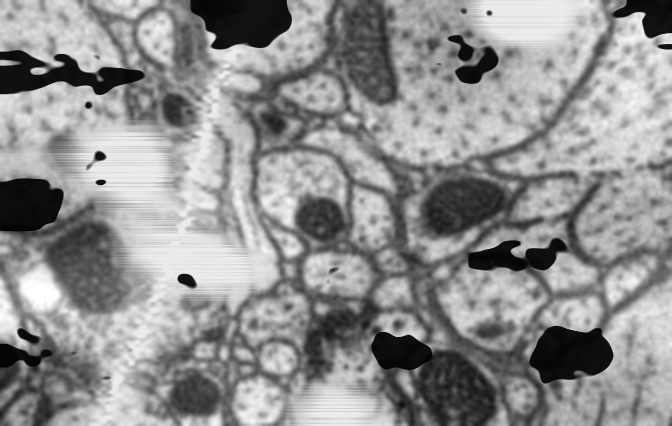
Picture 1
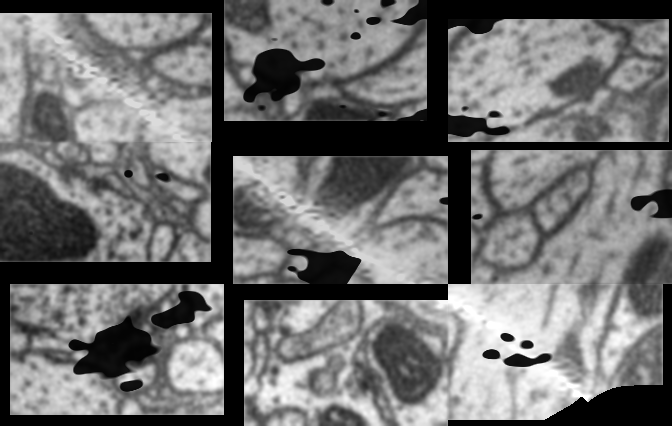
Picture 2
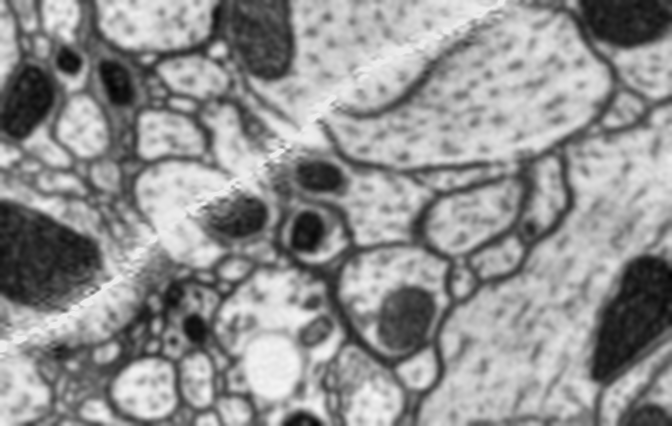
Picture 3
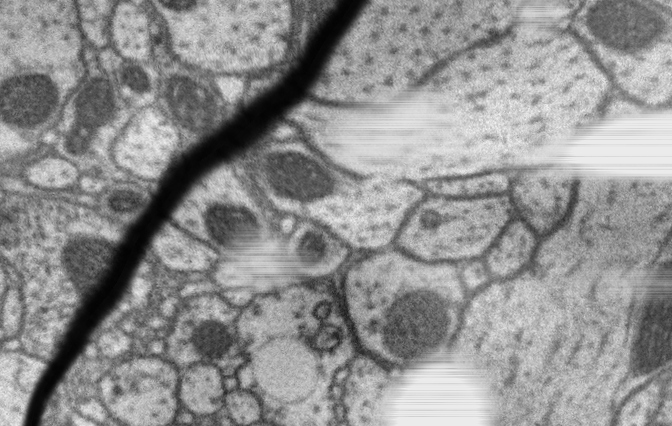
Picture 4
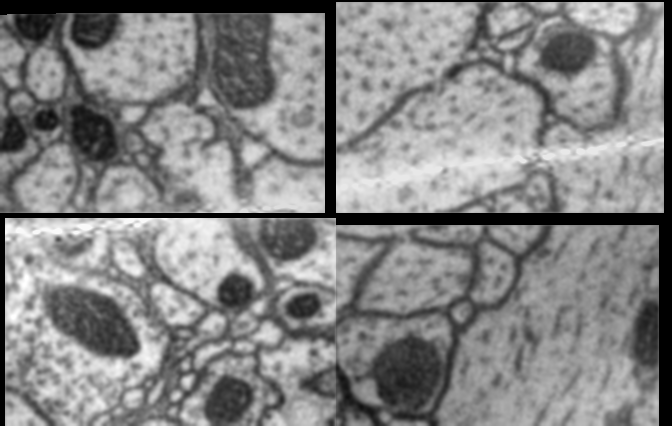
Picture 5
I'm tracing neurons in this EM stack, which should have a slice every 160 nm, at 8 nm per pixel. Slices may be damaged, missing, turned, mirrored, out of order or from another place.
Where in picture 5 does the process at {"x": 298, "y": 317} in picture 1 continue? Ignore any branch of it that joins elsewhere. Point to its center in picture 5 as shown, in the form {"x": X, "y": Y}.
{"x": 228, "y": 396}

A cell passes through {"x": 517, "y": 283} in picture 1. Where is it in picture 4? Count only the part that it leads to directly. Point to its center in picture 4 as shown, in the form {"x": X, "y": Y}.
{"x": 392, "y": 303}

